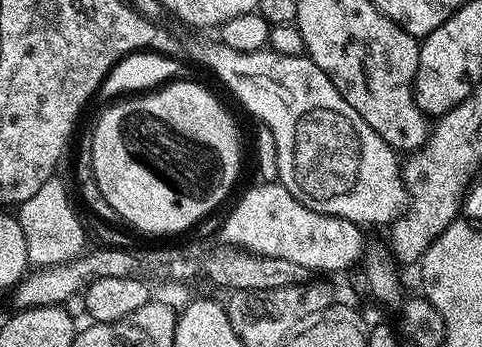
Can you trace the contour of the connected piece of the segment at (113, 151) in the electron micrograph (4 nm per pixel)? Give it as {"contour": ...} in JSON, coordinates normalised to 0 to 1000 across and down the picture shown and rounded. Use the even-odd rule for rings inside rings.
{"contour":[[[355,233],[309,268],[286,268],[276,280],[255,282],[239,294],[203,343],[203,357],[189,386],[189,476],[195,519],[224,591],[237,605],[247,634],[272,643],[286,666],[303,677],[361,677],[367,666],[386,666],[400,643],[411,643],[434,608],[444,608],[469,573],[477,536],[494,516],[494,378],[485,369],[485,343],[469,323],[469,308],[427,251],[411,239],[378,239]]]}

